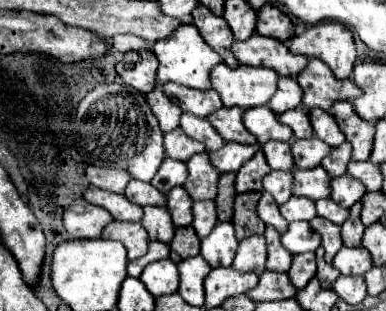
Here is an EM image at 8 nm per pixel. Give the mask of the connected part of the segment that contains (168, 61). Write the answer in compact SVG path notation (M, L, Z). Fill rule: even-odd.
M181 24L169 38L155 42L153 54L159 60L159 68L157 68L157 82L159 84L175 82L175 84L181 84L181 86L197 88L197 90L211 88L209 72L215 64L223 62L221 56L207 46L207 42L201 38L199 30L193 24Z

